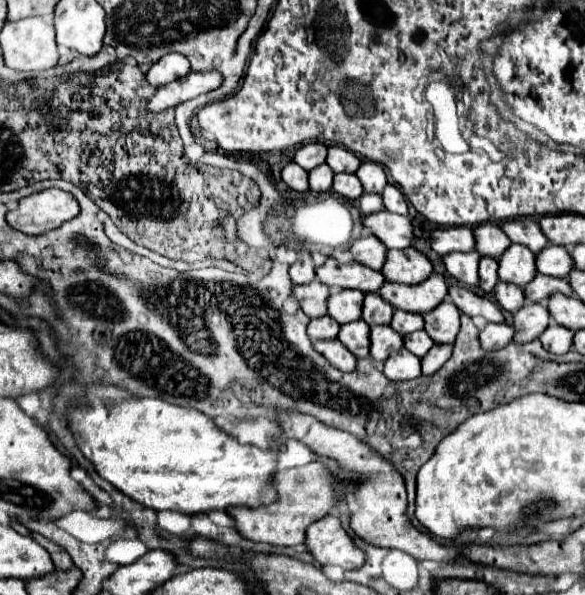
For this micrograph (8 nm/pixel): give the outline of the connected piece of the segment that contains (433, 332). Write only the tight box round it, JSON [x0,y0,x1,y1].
[423,302,459,344]

